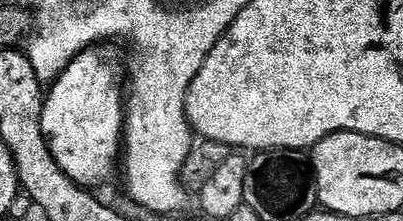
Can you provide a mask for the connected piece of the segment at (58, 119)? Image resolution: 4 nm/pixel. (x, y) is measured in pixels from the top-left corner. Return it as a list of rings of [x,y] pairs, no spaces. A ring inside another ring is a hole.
[[[105,46],[86,48],[74,58],[52,81],[50,90],[45,96],[43,106],[43,134],[49,144],[55,162],[75,183],[83,188],[97,190],[100,184],[105,184],[113,175],[119,172],[119,157],[123,152],[123,129],[125,127],[125,100],[123,99],[123,76],[117,73],[113,60]]]

